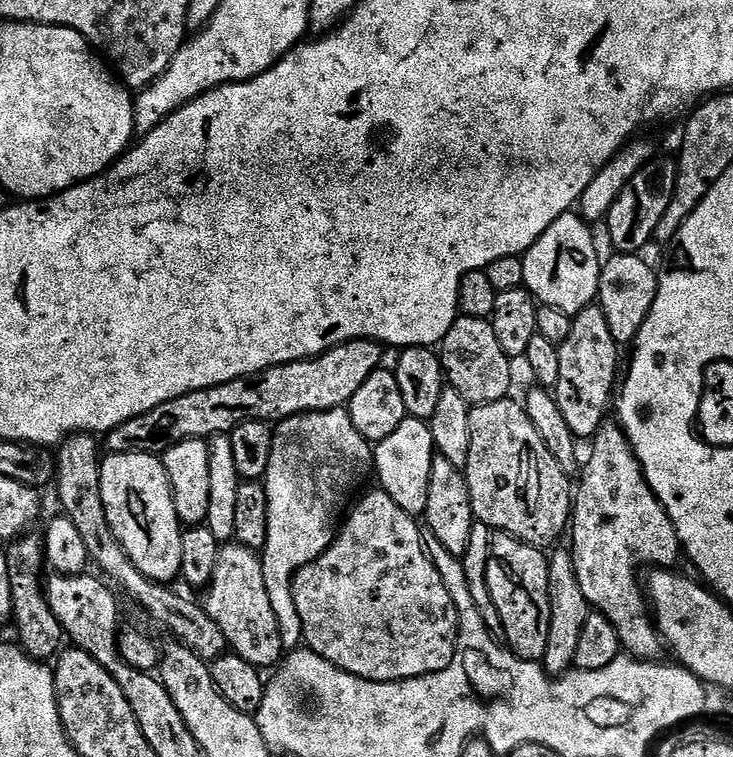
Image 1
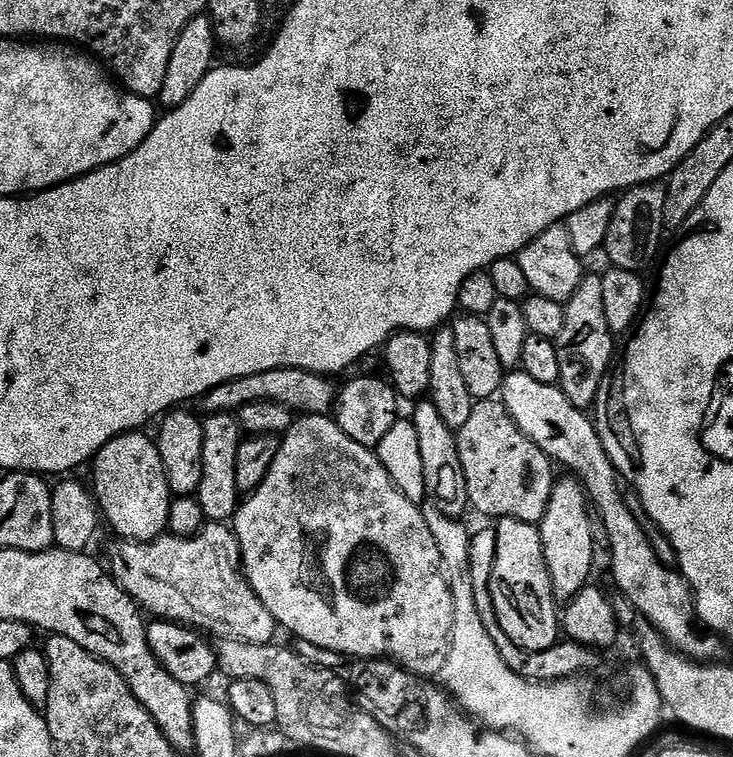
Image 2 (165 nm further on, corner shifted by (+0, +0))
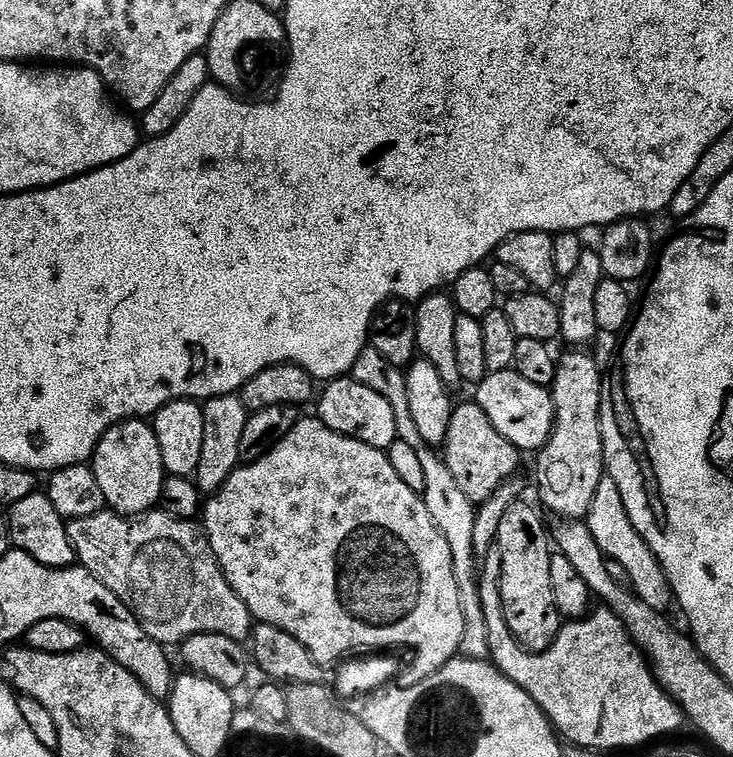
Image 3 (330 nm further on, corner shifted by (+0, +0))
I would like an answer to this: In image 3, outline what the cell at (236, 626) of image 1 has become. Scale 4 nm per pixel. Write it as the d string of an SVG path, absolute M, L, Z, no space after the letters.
M105 510L90 518L67 521L67 525L68 541L74 546L79 567L94 574L106 590L113 592L136 615L136 621L150 638L165 646L176 646L194 634L226 634L226 638L241 642L251 637L254 621L250 610L246 602L234 594L230 582L226 582L199 523L179 520L159 510L146 512L133 520Z

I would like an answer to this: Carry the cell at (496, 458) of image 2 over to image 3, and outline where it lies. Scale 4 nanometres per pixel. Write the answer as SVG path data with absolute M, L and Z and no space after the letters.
M474 400L462 405L459 403L453 409L447 438L442 445L442 455L451 476L465 492L466 498L475 504L487 501L498 486L515 477L522 459L520 449L498 434L486 412Z

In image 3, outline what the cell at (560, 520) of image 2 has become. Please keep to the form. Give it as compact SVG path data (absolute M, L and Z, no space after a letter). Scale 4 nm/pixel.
M568 350L556 361L556 377L551 389L554 402L556 424L552 428L550 438L539 452L535 453L536 488L540 491L540 500L560 520L584 520L591 508L591 502L598 490L598 484L606 475L604 467L604 443L602 442L602 426L600 425L600 368L588 350Z

